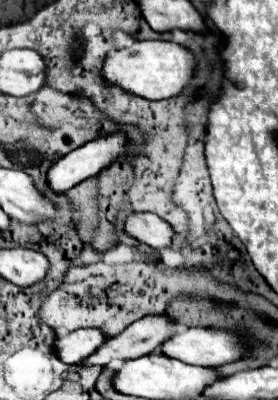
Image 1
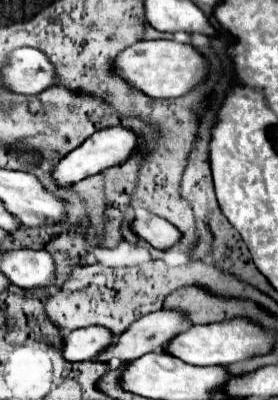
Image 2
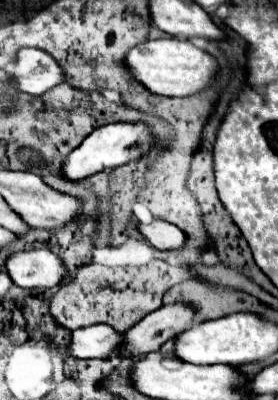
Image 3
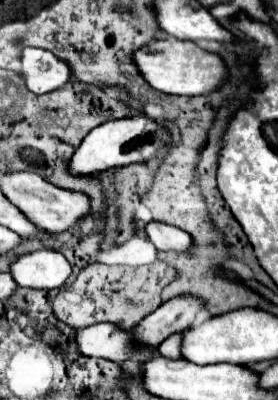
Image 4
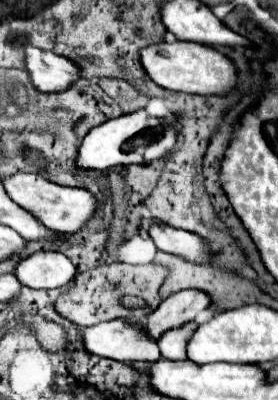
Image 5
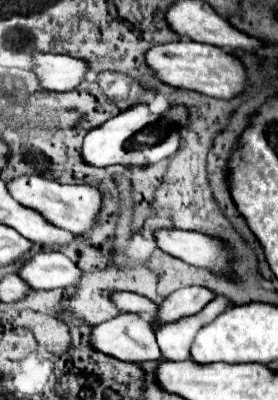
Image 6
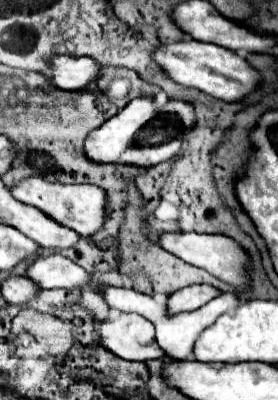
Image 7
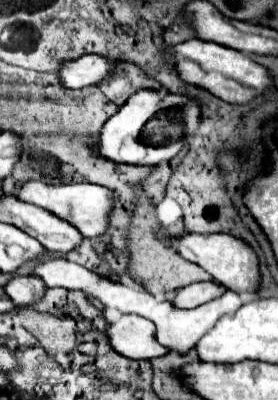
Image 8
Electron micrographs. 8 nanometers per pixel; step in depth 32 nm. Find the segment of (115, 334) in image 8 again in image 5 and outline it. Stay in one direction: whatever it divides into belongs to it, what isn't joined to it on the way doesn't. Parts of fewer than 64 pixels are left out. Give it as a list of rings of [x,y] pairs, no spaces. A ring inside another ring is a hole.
[[[130,318],[100,322],[84,330],[86,350],[112,358],[118,362],[138,362],[160,360],[160,350],[156,340],[148,334],[144,322],[132,322]]]

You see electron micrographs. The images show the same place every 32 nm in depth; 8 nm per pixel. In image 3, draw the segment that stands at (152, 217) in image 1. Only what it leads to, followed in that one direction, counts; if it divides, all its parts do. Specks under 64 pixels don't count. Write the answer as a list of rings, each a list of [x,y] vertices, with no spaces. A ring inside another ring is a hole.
[[[152,220],[150,224],[142,224],[140,230],[156,250],[180,250],[188,242],[188,236],[180,228],[164,220]]]

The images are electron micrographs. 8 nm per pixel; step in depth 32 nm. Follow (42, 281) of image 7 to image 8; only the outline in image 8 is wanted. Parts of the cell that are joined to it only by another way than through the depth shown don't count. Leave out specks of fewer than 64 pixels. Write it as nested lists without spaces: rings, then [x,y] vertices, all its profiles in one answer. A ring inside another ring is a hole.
[[[54,258],[54,260],[46,260],[46,262],[38,264],[36,270],[34,270],[34,276],[40,276],[46,282],[48,288],[62,286],[62,288],[70,288],[70,290],[82,290],[84,294],[90,294],[96,300],[100,300],[106,308],[114,308],[114,310],[118,310],[122,314],[140,314],[140,316],[152,320],[158,326],[160,344],[164,344],[164,346],[168,346],[170,350],[176,350],[176,352],[190,350],[196,344],[196,340],[200,340],[224,314],[236,312],[244,302],[238,294],[228,290],[224,296],[220,296],[216,300],[210,300],[210,302],[206,302],[206,304],[202,304],[198,308],[182,310],[182,308],[174,308],[174,304],[164,300],[164,298],[152,296],[140,284],[126,286],[122,282],[108,280],[106,276],[100,276],[100,274],[96,274],[96,272],[92,272],[92,270],[80,266],[80,264],[68,262],[64,258]]]

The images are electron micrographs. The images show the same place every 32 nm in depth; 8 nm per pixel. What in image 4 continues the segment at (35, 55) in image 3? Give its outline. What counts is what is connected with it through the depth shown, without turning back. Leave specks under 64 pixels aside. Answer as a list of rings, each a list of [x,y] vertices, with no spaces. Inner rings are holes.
[[[24,48],[18,72],[26,78],[26,88],[32,90],[34,94],[54,92],[54,90],[64,88],[68,82],[72,82],[72,68],[64,60],[60,60],[58,56],[54,56],[52,52],[40,50],[40,48]]]

